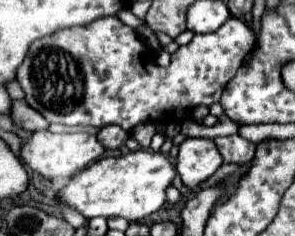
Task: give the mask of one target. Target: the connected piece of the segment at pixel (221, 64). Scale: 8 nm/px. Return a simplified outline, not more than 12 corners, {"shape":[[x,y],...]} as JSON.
{"shape":[[116,16],[30,44],[48,122],[130,132],[218,102],[254,48],[238,18],[162,68]]}

